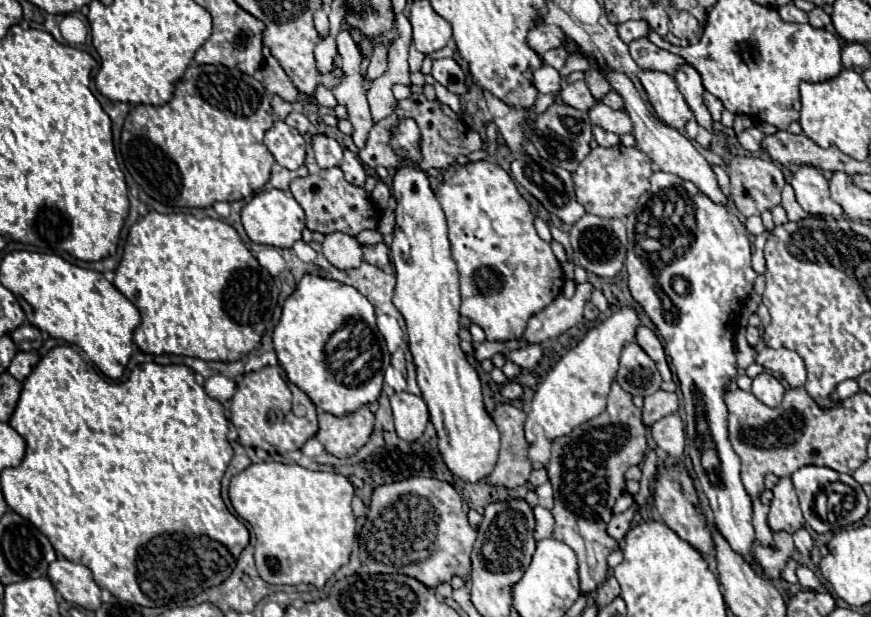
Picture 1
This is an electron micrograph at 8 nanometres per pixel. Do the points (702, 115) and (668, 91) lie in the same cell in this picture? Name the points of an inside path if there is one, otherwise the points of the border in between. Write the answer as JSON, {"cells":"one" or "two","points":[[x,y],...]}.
{"cells":"two","points":[[673,75],[678,85],[678,90],[686,99],[690,110],[694,113],[694,117]]}

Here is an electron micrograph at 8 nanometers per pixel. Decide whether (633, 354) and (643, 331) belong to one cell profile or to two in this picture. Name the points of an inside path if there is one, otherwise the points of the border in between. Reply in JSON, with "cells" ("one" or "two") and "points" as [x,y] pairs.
{"cells":"two","points":[[635,341],[654,360],[663,381]]}

